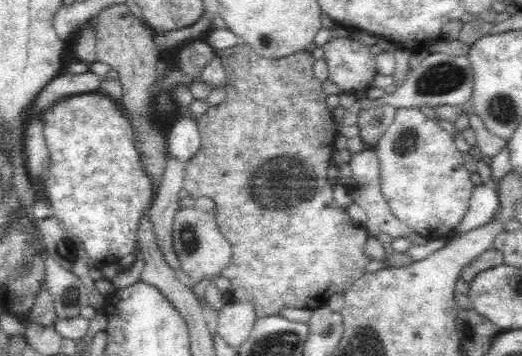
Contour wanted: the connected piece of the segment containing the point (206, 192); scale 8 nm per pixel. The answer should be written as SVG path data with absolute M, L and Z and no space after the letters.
M241 42L232 47L216 52L216 58L223 63L225 73L227 73L227 82L224 86L226 97L220 104L210 105L205 114L196 117L201 140L199 152L189 162L185 162L183 188L194 200L200 196L209 196L215 202L212 211L215 221L233 249L231 264L219 276L231 280L231 286L227 293L230 294L229 300L251 301L255 305L257 318L278 315L283 308L313 309L322 307L327 303L329 296L345 292L355 280L364 276L364 269L371 261L371 258L364 252L365 243L369 237L366 227L353 220L346 209L337 204L332 193L333 181L327 177L337 136L335 120L325 103L328 94L323 90L321 80L315 77L313 71L315 58L305 49L284 58L269 59L252 52L249 46Z

